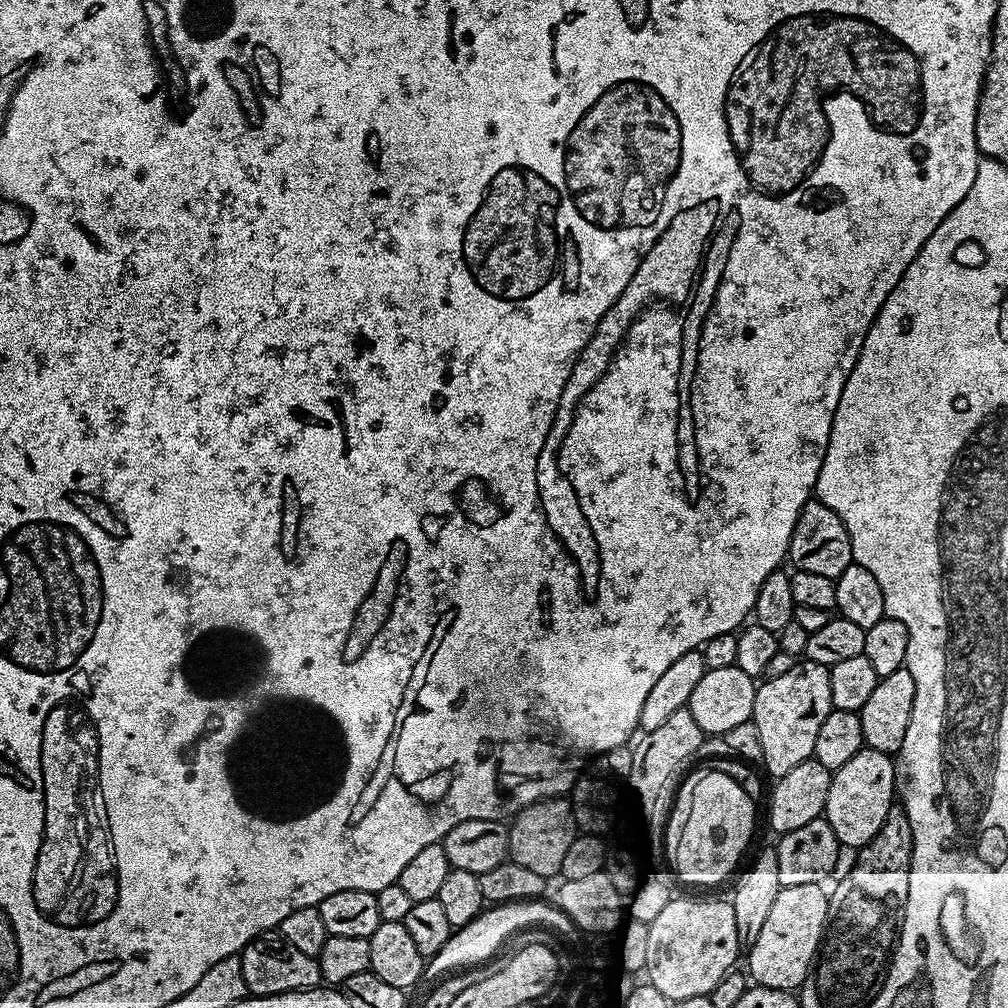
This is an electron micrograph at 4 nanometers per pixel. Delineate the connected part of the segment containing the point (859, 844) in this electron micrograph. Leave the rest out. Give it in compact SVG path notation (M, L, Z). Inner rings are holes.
M863 747L846 766L832 772L830 790L823 815L845 849L859 850L875 840L886 822L886 814L894 806L896 766L893 757L870 747Z

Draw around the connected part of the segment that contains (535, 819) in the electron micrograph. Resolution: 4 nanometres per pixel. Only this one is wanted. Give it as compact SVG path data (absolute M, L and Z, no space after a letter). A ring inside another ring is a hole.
M567 799L539 800L538 803L516 813L511 821L508 830L508 850L515 863L526 866L526 870L534 870L534 874L551 878L559 873L562 857L577 834L576 814Z

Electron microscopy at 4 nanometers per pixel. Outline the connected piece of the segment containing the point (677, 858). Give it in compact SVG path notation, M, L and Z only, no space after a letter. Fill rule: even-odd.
M717 770L690 777L684 784L684 792L688 795L688 805L677 810L677 817L669 818L668 833L664 836L668 860L688 884L720 884L737 871L736 863L752 840L757 805L730 775ZM679 819L684 820L681 832Z

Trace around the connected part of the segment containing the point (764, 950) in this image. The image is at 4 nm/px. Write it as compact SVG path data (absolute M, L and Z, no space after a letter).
M820 884L790 886L781 888L778 898L774 898L774 906L770 906L770 914L766 914L766 923L762 925L762 934L758 934L746 952L746 972L757 985L796 990L804 983L828 922L829 893L822 889Z

